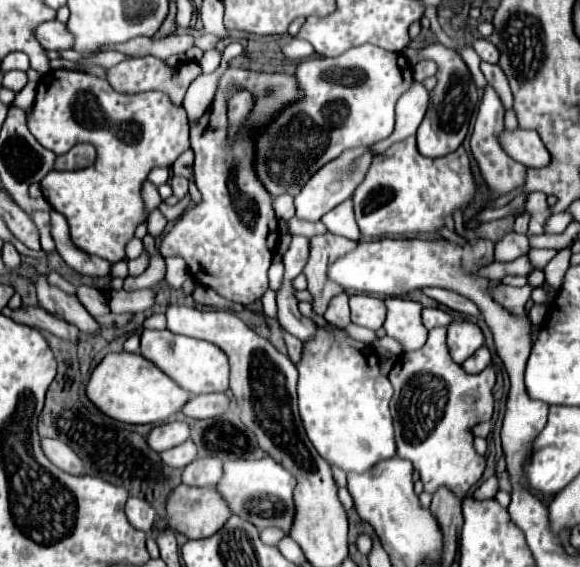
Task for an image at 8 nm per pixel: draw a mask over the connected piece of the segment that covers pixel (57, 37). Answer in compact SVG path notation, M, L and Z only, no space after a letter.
M58 19L40 23L36 27L36 39L48 51L64 51L64 49L74 47L74 37L70 35L68 27L64 23L60 23Z

